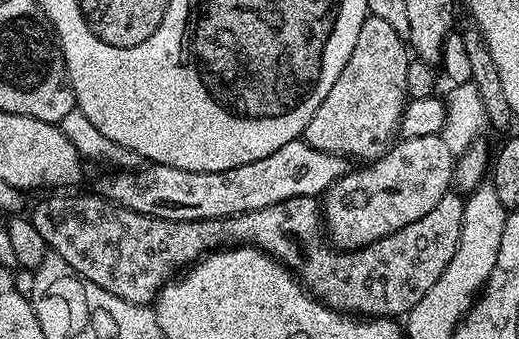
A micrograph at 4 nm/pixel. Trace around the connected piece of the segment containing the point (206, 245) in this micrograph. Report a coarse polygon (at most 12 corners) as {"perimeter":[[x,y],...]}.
{"perimeter":[[47,197],[41,239],[118,297],[253,245],[339,313],[399,319],[458,249],[464,198],[336,249],[320,202],[170,221]]}

